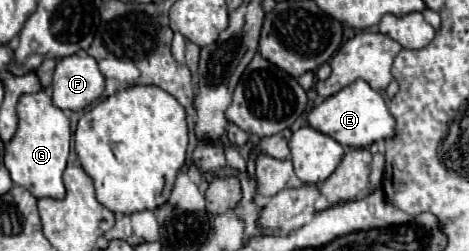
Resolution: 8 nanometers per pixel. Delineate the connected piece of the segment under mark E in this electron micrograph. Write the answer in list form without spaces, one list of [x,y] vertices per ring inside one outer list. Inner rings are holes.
[[[356,80],[350,86],[342,88],[338,94],[326,98],[308,114],[308,124],[324,134],[330,134],[344,146],[350,148],[368,148],[378,140],[396,136],[396,120],[390,114],[380,92],[372,90],[366,80]]]

